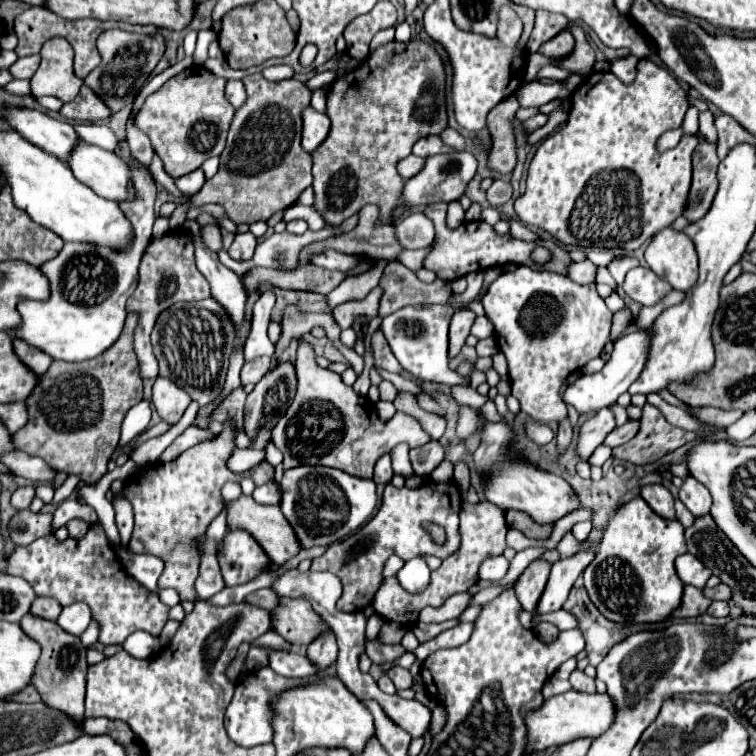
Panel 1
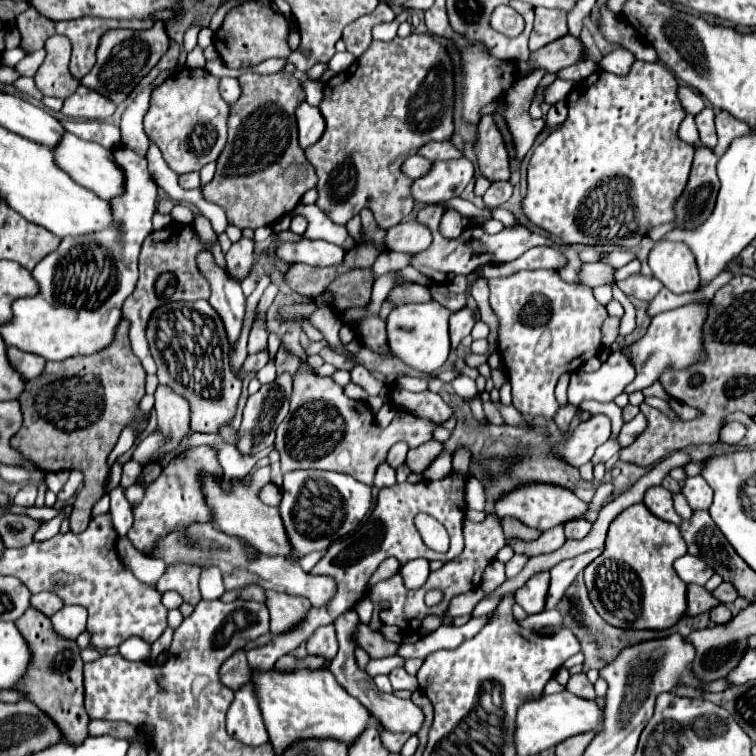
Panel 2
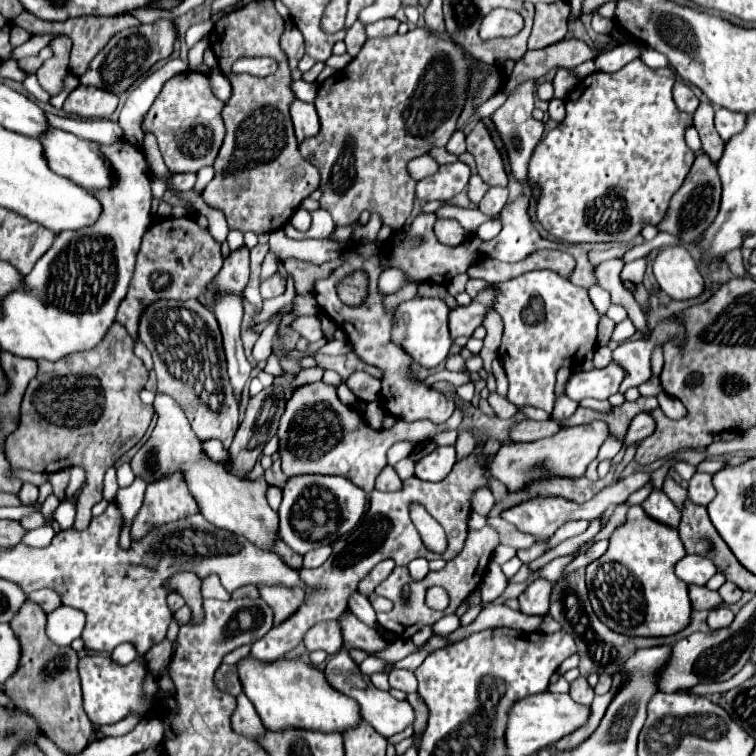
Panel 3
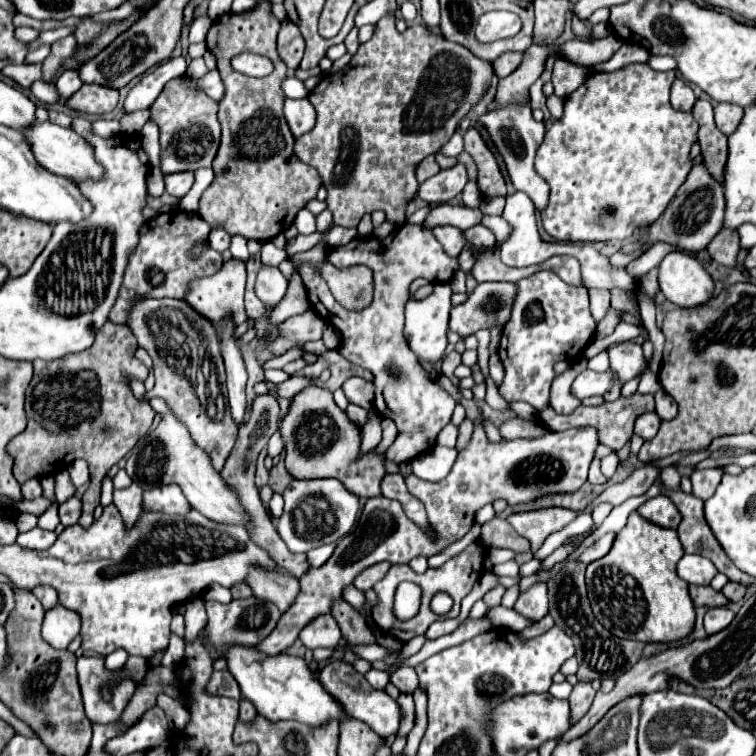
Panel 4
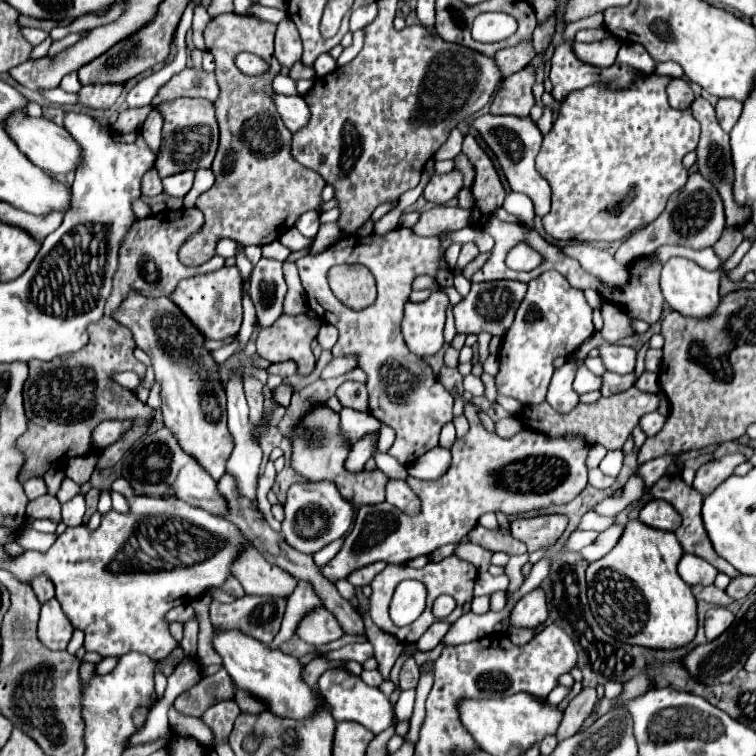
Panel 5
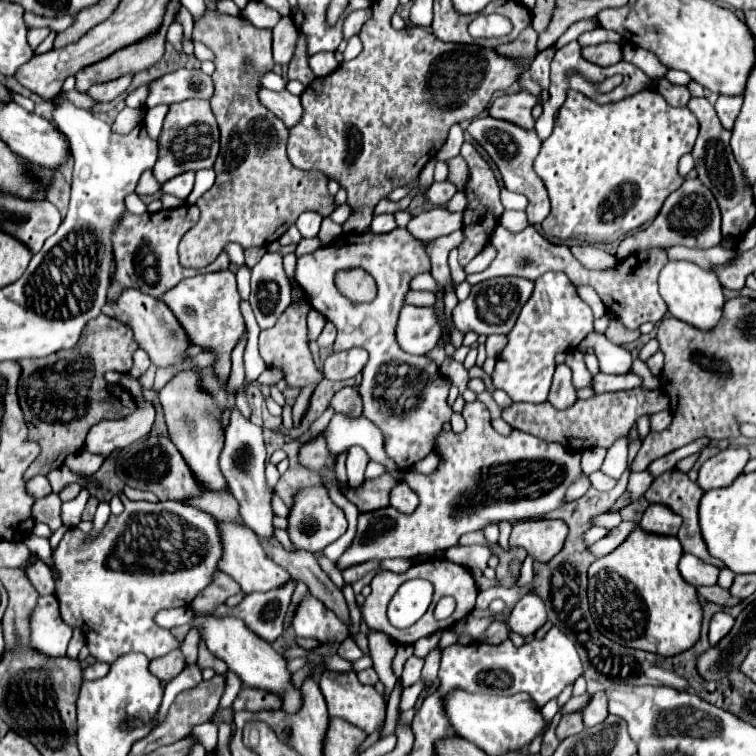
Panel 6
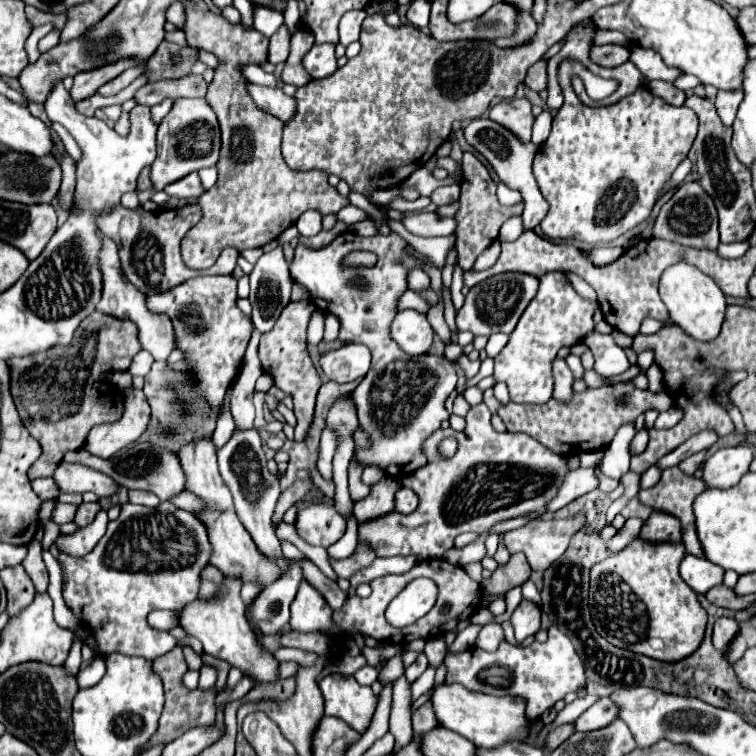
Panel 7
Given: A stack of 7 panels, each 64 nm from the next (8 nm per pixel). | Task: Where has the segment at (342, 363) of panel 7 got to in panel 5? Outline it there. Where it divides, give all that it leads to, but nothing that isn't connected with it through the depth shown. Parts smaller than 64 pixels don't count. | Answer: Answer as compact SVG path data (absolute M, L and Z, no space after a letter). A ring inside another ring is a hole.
M334 358L324 370L328 370L326 374L324 374L324 370L322 370L322 378L334 378L334 376L342 376L342 374L346 374L348 370L352 370L352 368L356 368L356 358Z

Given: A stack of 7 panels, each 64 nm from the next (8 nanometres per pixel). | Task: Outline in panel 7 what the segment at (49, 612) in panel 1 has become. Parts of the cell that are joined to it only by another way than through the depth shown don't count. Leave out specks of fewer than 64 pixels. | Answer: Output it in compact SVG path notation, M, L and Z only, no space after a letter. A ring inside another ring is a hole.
M32 540L28 544L28 556L24 558L22 566L24 570L28 572L30 580L34 582L36 590L38 592L46 592L48 590L48 572L46 572L46 566L44 566L44 560L42 560L42 546L38 540Z

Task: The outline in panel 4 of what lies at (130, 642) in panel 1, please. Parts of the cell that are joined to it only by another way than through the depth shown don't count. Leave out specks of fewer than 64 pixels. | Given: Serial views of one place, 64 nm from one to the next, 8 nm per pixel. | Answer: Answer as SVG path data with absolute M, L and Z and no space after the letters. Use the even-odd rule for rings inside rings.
M118 648L116 652L112 652L112 654L106 656L106 664L108 664L108 668L122 668L126 664L128 656L130 654L124 648Z

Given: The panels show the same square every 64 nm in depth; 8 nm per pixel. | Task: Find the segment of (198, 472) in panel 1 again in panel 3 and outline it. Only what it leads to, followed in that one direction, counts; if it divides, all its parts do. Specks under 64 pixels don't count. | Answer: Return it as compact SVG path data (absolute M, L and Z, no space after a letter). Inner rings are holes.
M176 470L148 484L144 504L132 522L130 538L138 542L154 526L176 522L176 520L182 520L194 514L200 514L198 502L194 500L188 488L184 472ZM176 572L170 576L166 582L166 588L176 590L186 604L192 608L192 620L200 620L200 604L202 604L202 594L200 594L200 578L194 572Z

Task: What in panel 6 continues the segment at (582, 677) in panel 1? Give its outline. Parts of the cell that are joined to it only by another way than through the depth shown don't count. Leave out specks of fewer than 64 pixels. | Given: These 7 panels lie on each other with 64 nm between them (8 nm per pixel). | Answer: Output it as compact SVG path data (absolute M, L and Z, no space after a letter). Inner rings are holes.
M584 708L578 710L578 712L570 712L570 714L564 714L564 716L562 716L562 720L560 720L558 726L556 726L556 736L558 736L558 740L564 740L564 738L574 736L574 734L578 734L578 732L584 730L582 712L584 712Z

